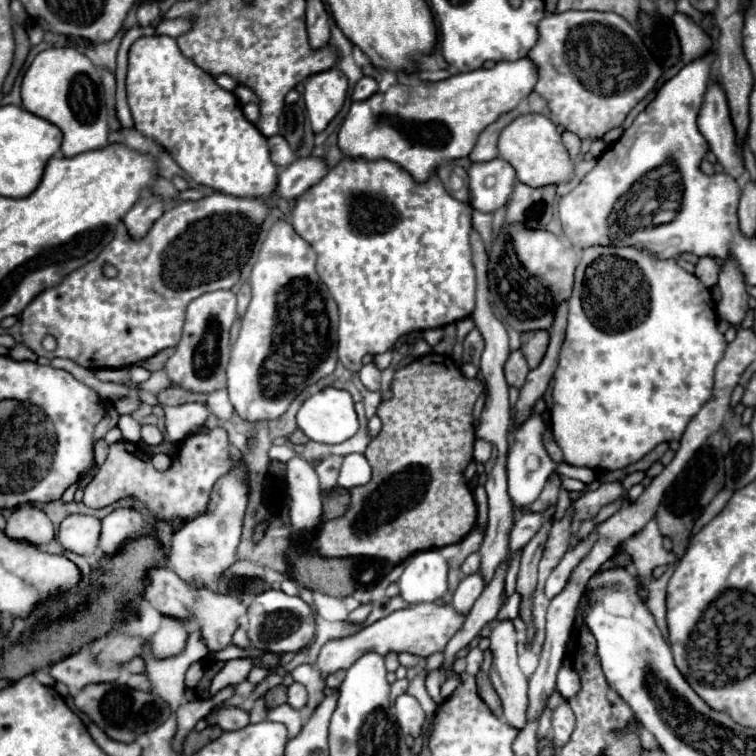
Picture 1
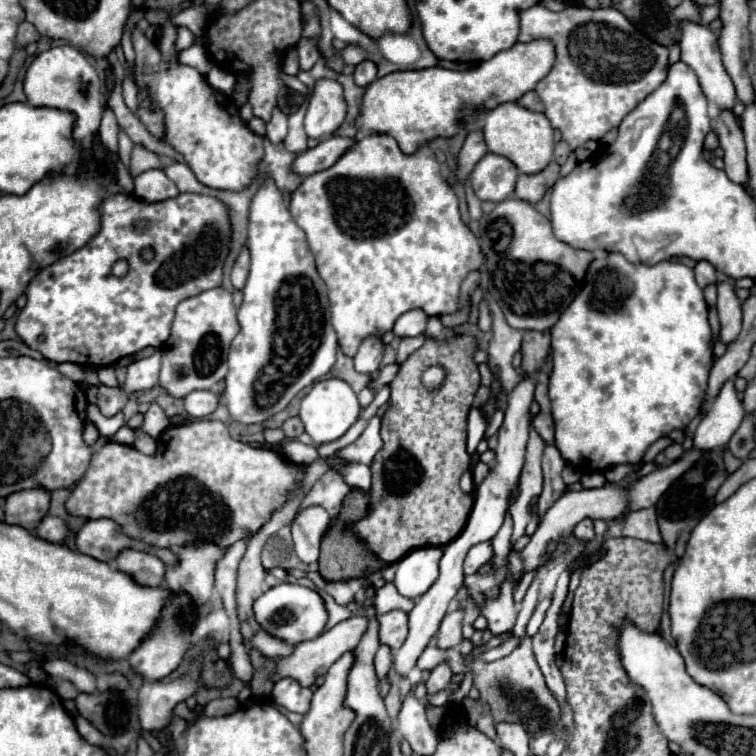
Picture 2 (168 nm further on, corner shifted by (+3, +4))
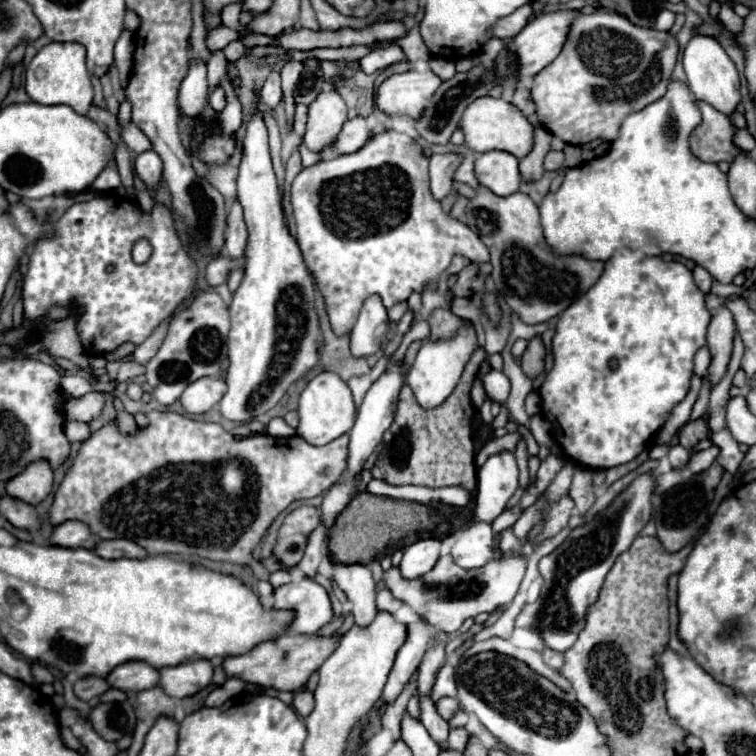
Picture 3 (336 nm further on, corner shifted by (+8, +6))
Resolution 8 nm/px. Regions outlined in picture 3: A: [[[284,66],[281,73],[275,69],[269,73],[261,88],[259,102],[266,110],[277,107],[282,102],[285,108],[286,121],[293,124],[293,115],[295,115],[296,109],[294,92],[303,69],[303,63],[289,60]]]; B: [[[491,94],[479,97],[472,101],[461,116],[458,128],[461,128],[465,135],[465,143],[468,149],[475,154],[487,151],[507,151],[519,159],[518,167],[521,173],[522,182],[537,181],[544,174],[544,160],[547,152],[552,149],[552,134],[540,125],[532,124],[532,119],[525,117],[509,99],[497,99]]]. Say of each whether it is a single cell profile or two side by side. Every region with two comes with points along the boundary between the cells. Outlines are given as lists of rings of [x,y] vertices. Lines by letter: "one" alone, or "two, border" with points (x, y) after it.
A: two, border (280, 73), (281, 87), (282, 101)
B: two, border (535, 125), (533, 128), (532, 146), (520, 160)

